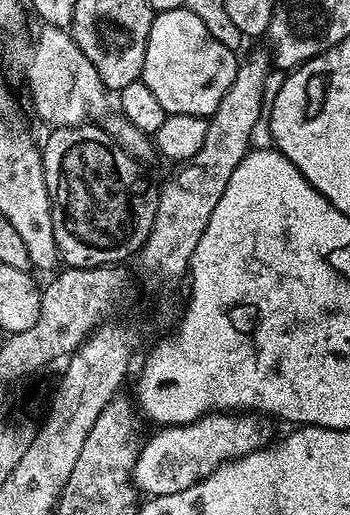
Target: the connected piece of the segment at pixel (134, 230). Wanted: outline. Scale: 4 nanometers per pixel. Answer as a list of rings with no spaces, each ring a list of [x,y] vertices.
[[[81,125],[78,127],[57,127],[49,130],[48,140],[42,143],[42,154],[44,157],[44,172],[46,173],[46,189],[52,198],[52,216],[54,217],[54,239],[60,250],[63,262],[68,267],[103,267],[105,265],[120,265],[137,254],[143,247],[146,237],[150,237],[150,229],[154,225],[154,217],[158,213],[158,201],[160,193],[157,184],[152,184],[144,176],[145,169],[139,162],[133,159],[116,143],[111,136],[104,131],[103,126]]]

